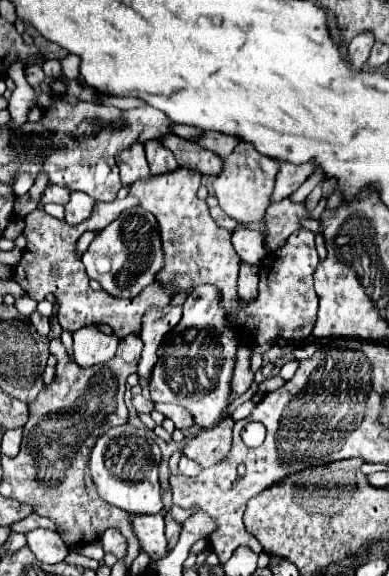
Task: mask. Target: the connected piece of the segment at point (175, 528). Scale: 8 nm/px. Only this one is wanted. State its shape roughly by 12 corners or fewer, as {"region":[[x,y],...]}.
{"region":[[165,509],[167,541],[173,549],[183,525],[173,519],[171,509]]}

